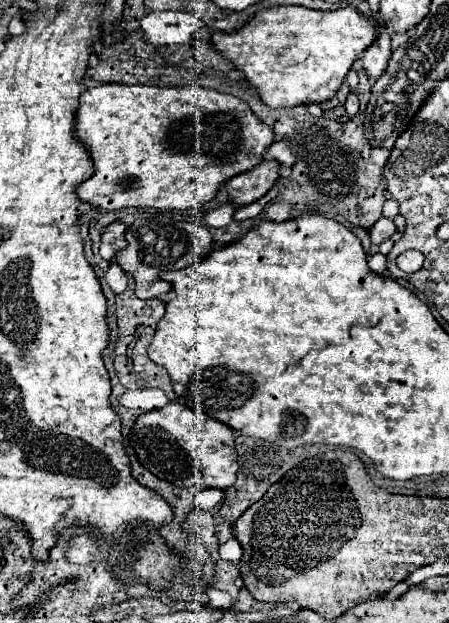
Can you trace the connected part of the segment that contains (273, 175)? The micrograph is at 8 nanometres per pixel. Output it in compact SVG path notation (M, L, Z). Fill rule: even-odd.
M262 160L254 170L230 178L230 182L226 182L226 190L232 206L238 208L260 200L280 178L278 168L280 164L276 160Z

